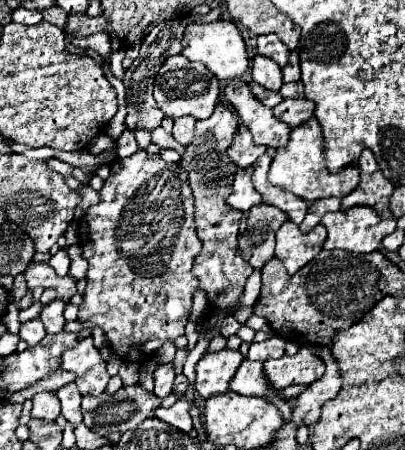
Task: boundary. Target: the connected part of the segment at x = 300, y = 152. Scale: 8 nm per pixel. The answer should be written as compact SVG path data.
M311 119L309 123L303 123L291 131L291 139L285 149L277 149L269 169L269 181L299 195L305 201L317 201L325 197L345 197L349 191L353 191L359 183L359 169L345 167L339 173L329 173L329 169L325 167L321 125L317 123L317 119Z

